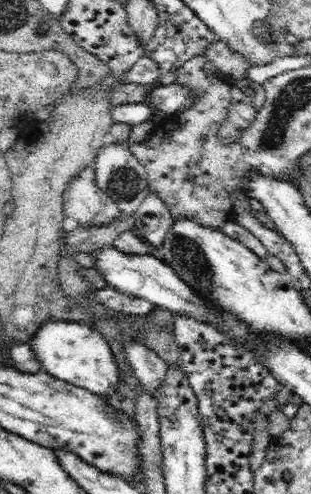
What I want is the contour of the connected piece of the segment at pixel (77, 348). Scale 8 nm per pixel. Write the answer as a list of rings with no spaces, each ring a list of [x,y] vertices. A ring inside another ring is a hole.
[[[66,321],[45,322],[32,335],[28,345],[36,354],[36,359],[40,361],[40,367],[58,379],[101,396],[114,392],[119,384],[120,372],[110,346],[100,329],[90,324]]]

